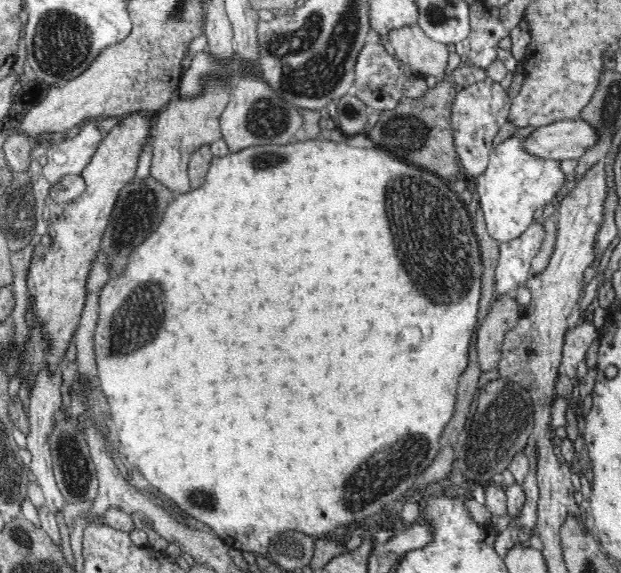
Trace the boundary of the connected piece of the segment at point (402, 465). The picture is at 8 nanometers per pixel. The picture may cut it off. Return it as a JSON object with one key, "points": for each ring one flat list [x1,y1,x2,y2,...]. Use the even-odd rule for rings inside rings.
{"points":[[337,134,331,140,304,138,281,145,251,146,230,152,223,157,214,157,209,162,205,183,198,188,192,188,187,193,175,195,157,230,129,255,128,265,123,275,111,278,99,293,99,319,93,337,96,375,99,375,98,387,101,385,99,389,103,389,111,405,111,419,117,429,121,463,126,465,127,469,132,470,137,467,139,474,147,480,147,489,153,490,164,500,170,498,177,504,176,510,183,509,186,514,209,525,213,532,229,546,262,556,269,555,270,541,284,531,303,532,314,539,326,538,329,531,338,529,340,525,345,527,352,521,360,521,375,515,383,509,384,505,401,499,401,493,405,493,420,478,439,451,440,437,455,411,459,376,468,365,471,337,475,334,475,327,478,326,477,319,482,317,478,313,483,273,479,245,471,227,472,222,467,206,449,186,450,183,437,174,425,168,413,166,377,145,352,147,345,142,345,136,341,134]]}

